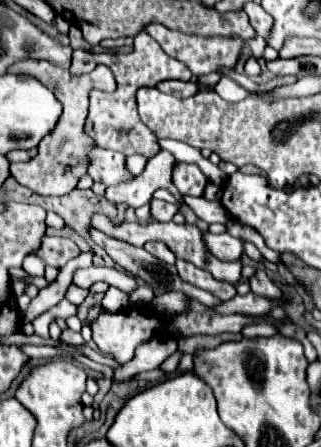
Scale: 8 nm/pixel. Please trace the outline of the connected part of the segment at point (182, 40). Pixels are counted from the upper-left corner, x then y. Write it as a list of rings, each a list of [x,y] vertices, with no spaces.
[[[149,23],[145,27],[145,31],[165,49],[165,53],[169,57],[179,59],[181,63],[185,63],[193,75],[207,75],[213,71],[219,71],[221,67],[233,67],[241,47],[245,45],[243,39],[229,39],[229,37],[201,37],[201,35],[185,35],[181,31],[173,31],[167,29],[161,23]]]

